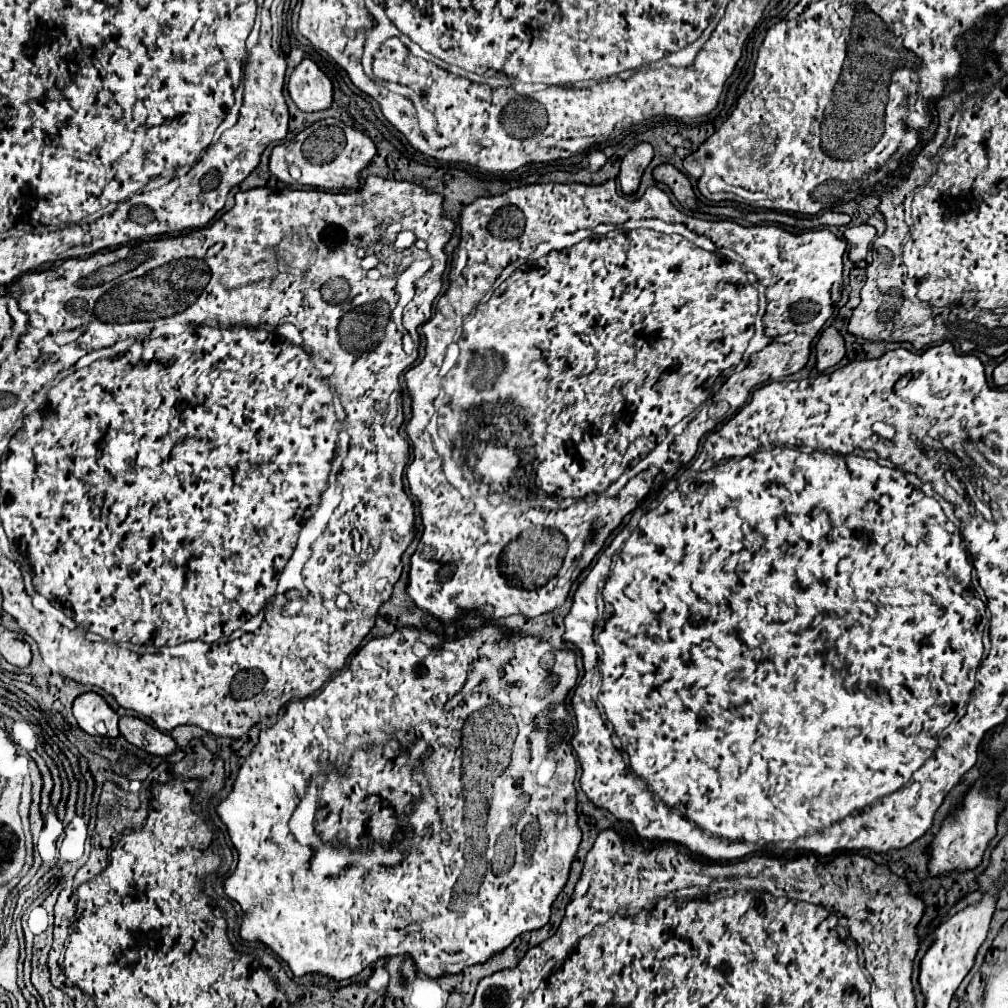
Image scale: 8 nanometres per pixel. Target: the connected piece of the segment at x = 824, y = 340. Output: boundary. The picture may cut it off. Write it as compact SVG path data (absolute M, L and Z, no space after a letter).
M824 328L820 334L820 340L816 342L816 370L824 372L826 368L832 368L834 364L844 358L846 348L844 348L844 338L836 328Z

